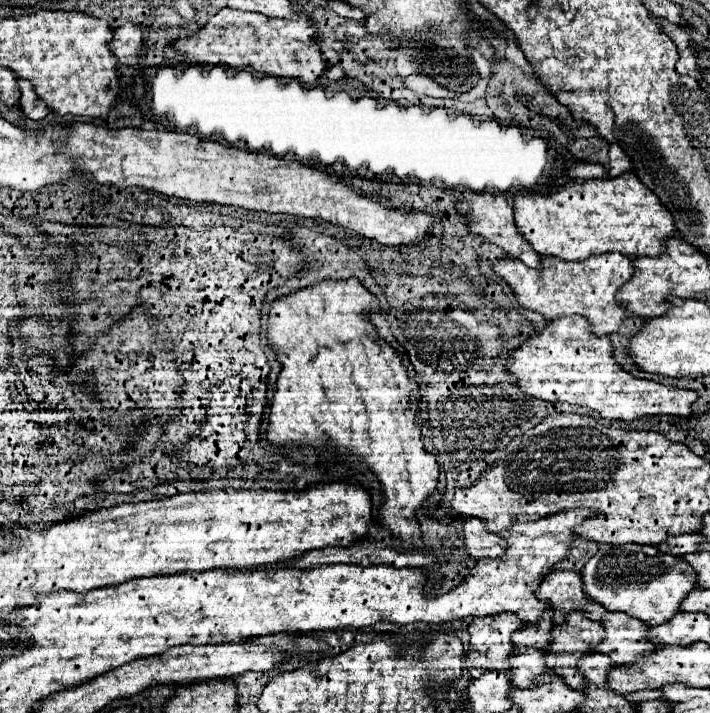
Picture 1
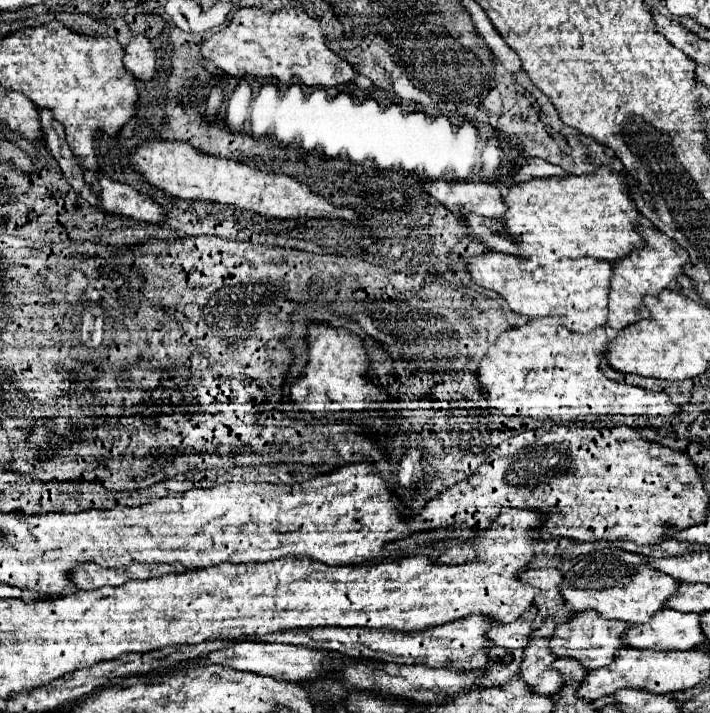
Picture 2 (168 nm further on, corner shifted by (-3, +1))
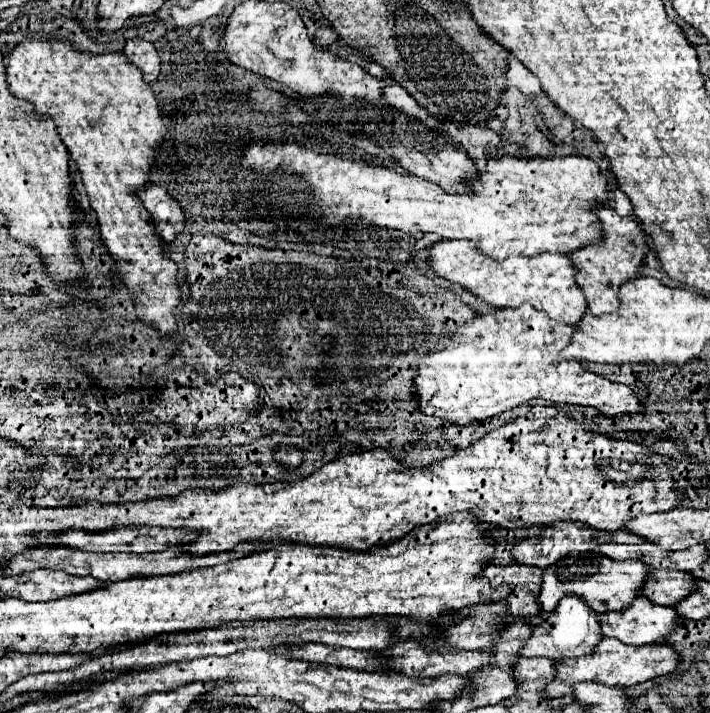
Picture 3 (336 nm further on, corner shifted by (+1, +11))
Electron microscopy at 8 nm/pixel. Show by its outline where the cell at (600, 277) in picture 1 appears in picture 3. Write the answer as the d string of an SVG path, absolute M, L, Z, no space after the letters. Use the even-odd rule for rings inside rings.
M443 239L433 245L431 267L437 275L459 283L461 287L475 293L479 299L493 307L521 307L523 303L535 305L535 309L545 311L551 319L567 325L577 325L587 313L587 299L579 289L575 275L577 269L569 255L563 253L541 253L539 257L507 257L497 261L483 251L479 251L469 241Z

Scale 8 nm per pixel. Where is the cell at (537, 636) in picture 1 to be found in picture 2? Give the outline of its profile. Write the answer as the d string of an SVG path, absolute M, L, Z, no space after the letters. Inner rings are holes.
M517 619L509 625L497 625L491 631L487 631L487 637L493 641L493 645L507 647L507 649L523 649L529 643L531 633L531 621Z

